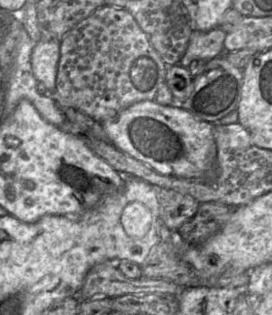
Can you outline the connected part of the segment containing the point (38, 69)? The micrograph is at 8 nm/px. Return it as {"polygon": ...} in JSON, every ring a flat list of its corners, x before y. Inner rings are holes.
{"polygon":[[40,40,34,43,31,53,31,66,36,80,54,93,60,59,60,41]]}

